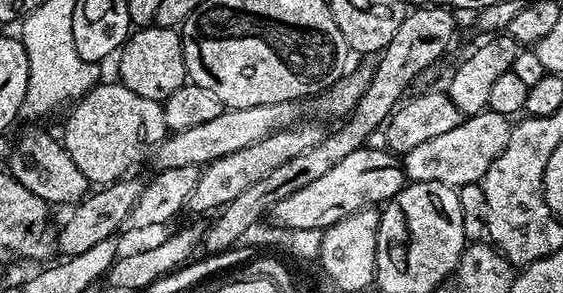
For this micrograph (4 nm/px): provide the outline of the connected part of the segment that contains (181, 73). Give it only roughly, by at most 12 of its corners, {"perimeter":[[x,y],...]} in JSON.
{"perimeter":[[136,28],[118,80],[162,103],[189,81],[178,28]]}

